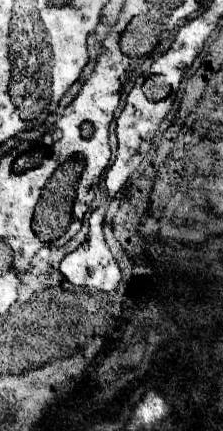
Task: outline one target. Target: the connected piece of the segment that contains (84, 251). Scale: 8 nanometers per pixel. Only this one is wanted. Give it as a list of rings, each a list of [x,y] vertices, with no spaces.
[[[99,207],[91,213],[89,217],[89,233],[85,243],[81,243],[75,251],[71,251],[69,255],[65,255],[65,259],[59,263],[59,271],[61,275],[73,283],[73,285],[81,285],[87,289],[95,289],[95,291],[113,291],[121,279],[121,269],[115,261],[115,257],[111,255],[105,239],[103,239],[103,229],[101,229],[101,221],[103,221],[106,210]]]

